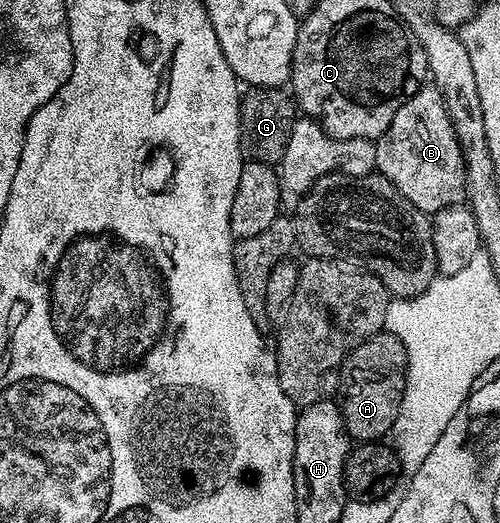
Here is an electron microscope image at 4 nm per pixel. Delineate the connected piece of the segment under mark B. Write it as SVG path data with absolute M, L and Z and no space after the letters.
M424 84L401 107L397 107L397 115L393 115L393 123L375 141L377 151L377 163L375 168L380 177L389 179L393 187L413 207L417 207L423 213L434 215L454 205L464 204L467 196L467 168L463 162L463 152L459 146L457 135L453 131L453 123L449 119L449 111L445 107L445 99L441 91L434 84Z

